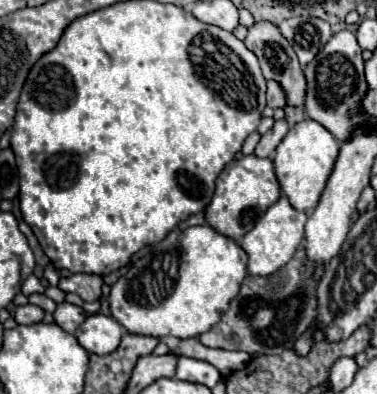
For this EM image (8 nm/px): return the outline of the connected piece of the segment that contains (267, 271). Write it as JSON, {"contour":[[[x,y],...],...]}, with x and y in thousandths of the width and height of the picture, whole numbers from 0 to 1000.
{"contour":[[[743,497],[737,513],[727,513],[684,558],[684,569],[642,604],[637,624],[658,645],[658,695],[716,701],[721,690],[748,680],[806,609],[806,569],[812,569],[812,543],[780,533],[764,503]]]}

